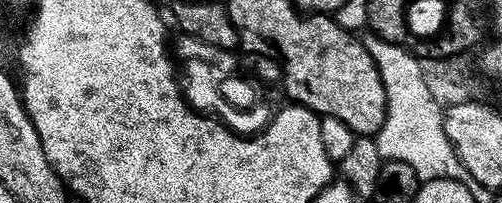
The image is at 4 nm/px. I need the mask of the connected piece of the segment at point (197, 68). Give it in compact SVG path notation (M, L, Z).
M229 49L202 52L201 59L189 59L179 67L179 86L186 110L215 125L223 125L230 135L249 137L258 129L268 127L275 109L287 103L283 61L267 53L241 56L232 55L234 52Z

